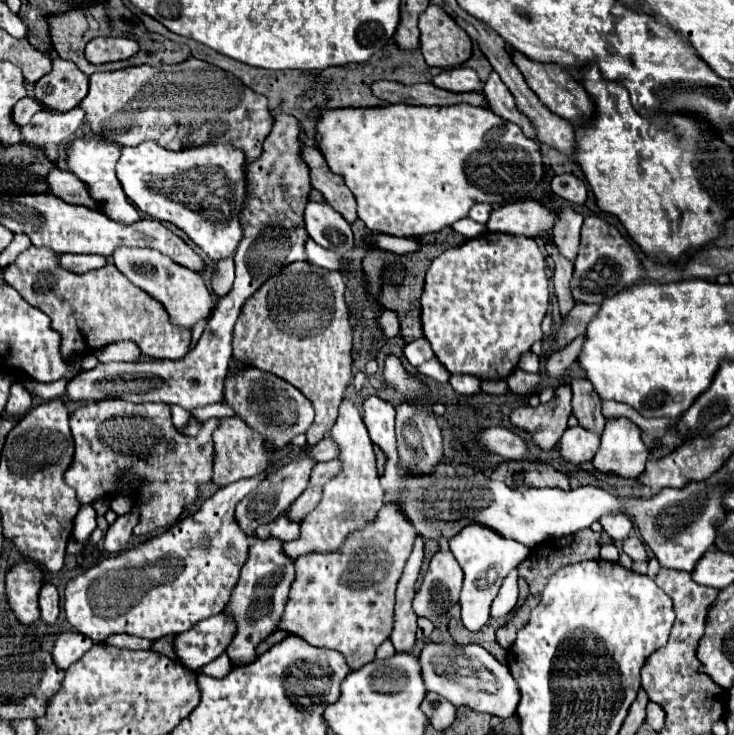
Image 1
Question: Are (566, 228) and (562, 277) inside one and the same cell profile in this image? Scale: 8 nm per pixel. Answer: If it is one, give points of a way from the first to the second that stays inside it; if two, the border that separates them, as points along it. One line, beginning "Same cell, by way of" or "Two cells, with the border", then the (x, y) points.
Two cells, with the border (550, 240), (554, 241), (555, 247), (558, 247), (558, 250), (560, 251), (560, 254), (562, 254), (563, 257), (566, 257), (568, 260), (573, 261)

